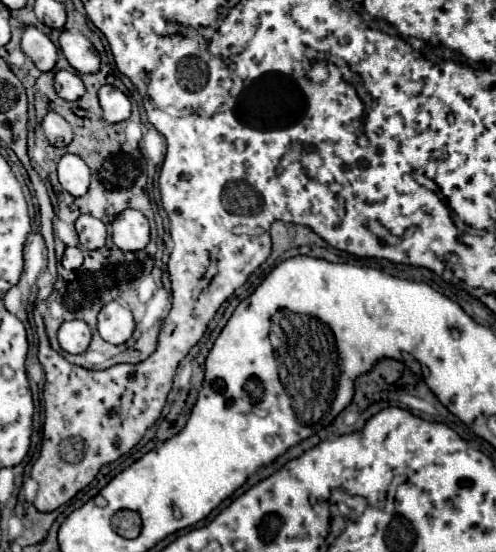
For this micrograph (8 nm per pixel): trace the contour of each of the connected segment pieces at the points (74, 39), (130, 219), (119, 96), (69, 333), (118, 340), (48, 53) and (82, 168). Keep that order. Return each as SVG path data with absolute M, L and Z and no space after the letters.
M61 31L59 43L61 43L61 51L65 53L65 57L73 69L77 69L79 73L97 73L99 71L99 67L101 67L99 53L85 35Z
M125 209L113 221L113 241L123 251L141 251L149 245L149 221L141 211Z
M103 85L99 89L99 101L103 107L103 115L109 123L121 123L121 121L129 119L131 103L121 89L117 89L113 85Z
M73 319L73 321L65 321L59 327L59 345L63 351L79 355L83 353L91 343L91 329L85 321Z
M119 301L107 303L97 319L99 319L99 335L111 345L121 345L133 335L135 329L133 315Z
M33 25L27 27L23 31L21 49L35 63L37 69L53 71L53 67L57 63L57 47L51 43L51 39L43 31L39 31Z
M71 153L63 155L57 165L57 173L59 173L59 183L67 193L71 193L73 197L81 197L87 193L91 173L81 157Z

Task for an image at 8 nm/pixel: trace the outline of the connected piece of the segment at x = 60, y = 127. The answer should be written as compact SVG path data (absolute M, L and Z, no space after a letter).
M53 111L47 113L47 117L43 119L43 131L45 131L49 143L55 147L67 147L73 141L71 125Z

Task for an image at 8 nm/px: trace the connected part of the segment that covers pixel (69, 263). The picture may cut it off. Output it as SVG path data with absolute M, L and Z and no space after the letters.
M67 247L63 255L63 267L65 269L79 269L83 265L83 253L79 247Z

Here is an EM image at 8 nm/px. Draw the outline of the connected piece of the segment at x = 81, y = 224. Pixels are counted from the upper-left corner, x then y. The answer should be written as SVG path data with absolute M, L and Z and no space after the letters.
M81 215L75 227L79 233L79 241L85 249L101 249L105 245L105 239L107 239L105 223L95 219L93 215Z

